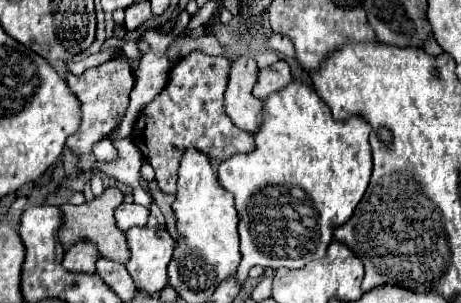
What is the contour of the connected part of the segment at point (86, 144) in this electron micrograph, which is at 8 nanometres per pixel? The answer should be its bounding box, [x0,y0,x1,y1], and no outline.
[67,58,133,154]

